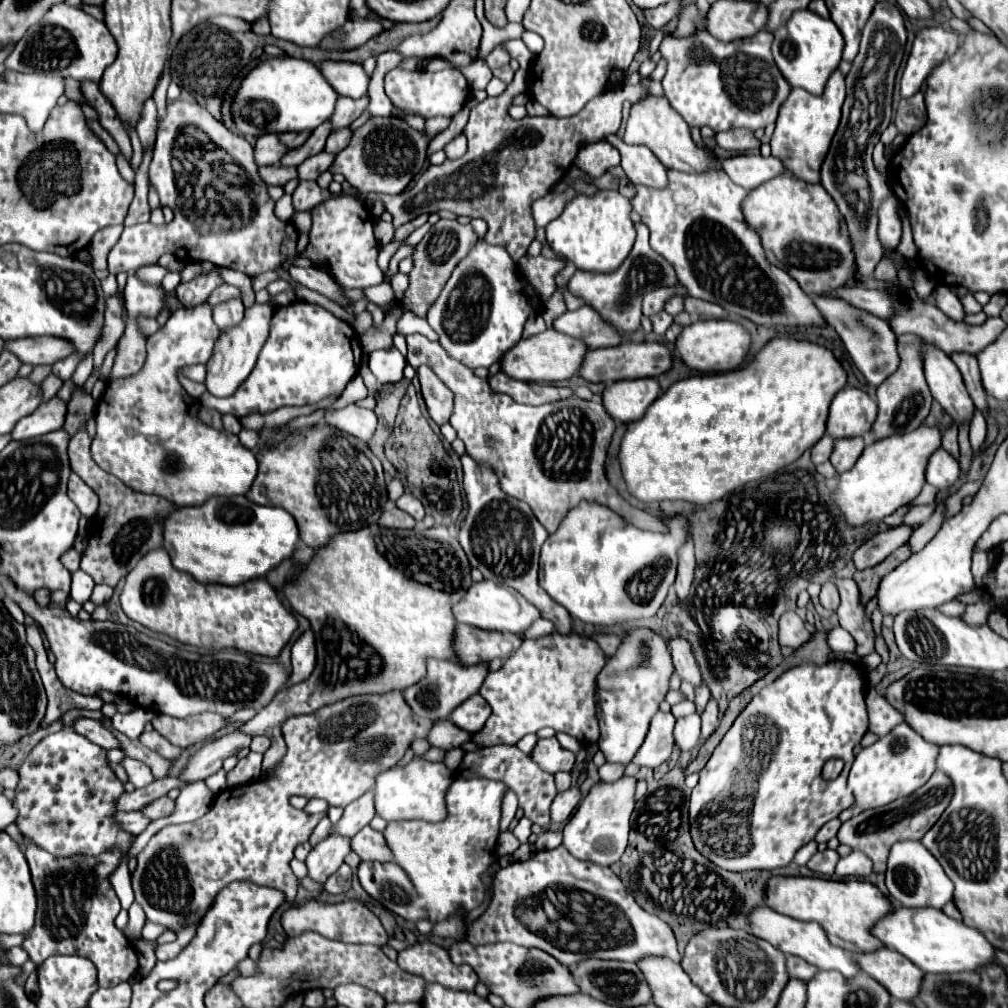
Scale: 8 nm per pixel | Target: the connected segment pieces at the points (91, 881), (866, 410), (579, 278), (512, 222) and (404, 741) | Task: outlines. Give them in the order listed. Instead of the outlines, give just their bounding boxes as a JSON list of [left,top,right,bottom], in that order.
[[21,842,139,986],[827,388,877,438],[569,224,679,332],[365,68,649,262],[131,692,431,932]]

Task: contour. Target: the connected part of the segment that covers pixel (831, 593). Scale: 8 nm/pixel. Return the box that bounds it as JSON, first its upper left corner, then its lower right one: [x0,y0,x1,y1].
[819,582,839,612]

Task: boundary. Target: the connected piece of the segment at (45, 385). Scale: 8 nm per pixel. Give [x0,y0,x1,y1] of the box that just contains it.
[41,374,63,402]

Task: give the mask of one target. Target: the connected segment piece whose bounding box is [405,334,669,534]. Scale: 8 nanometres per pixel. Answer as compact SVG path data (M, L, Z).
M409 334L405 338L409 348L407 362L415 370L427 364L455 394L455 408L449 422L465 442L467 452L477 460L495 464L503 492L527 502L549 534L553 534L567 512L583 500L611 508L627 524L641 530L669 532L663 518L631 508L607 482L603 464L615 432L615 420L605 412L601 402L571 396L543 406L523 406L511 396L495 392L487 378L479 378L473 368L451 358L441 344L421 334Z

